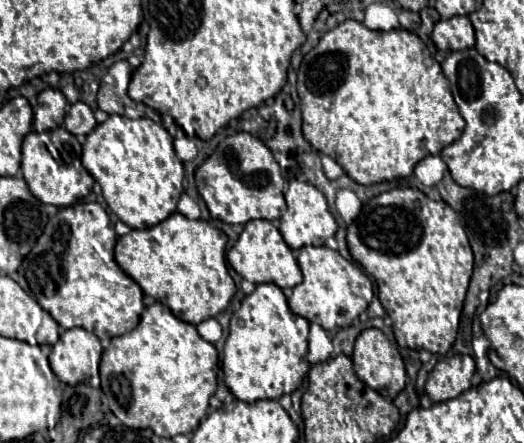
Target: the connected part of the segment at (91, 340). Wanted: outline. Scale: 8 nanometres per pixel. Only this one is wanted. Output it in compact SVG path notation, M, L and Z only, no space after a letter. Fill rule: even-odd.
M74 327L60 335L58 343L52 347L49 363L62 383L76 385L90 379L92 373L98 373L100 355L100 339L82 327Z

